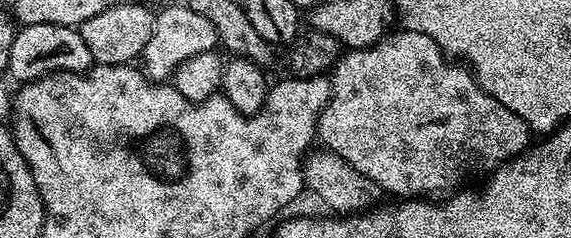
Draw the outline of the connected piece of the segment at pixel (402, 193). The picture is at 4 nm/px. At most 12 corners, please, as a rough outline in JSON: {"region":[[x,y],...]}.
{"region":[[416,29],[343,52],[316,137],[398,199],[532,131]]}

